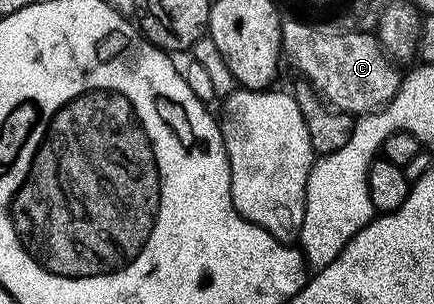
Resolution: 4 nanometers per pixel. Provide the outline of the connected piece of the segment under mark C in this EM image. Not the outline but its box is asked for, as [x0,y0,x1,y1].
[282,20,402,115]

